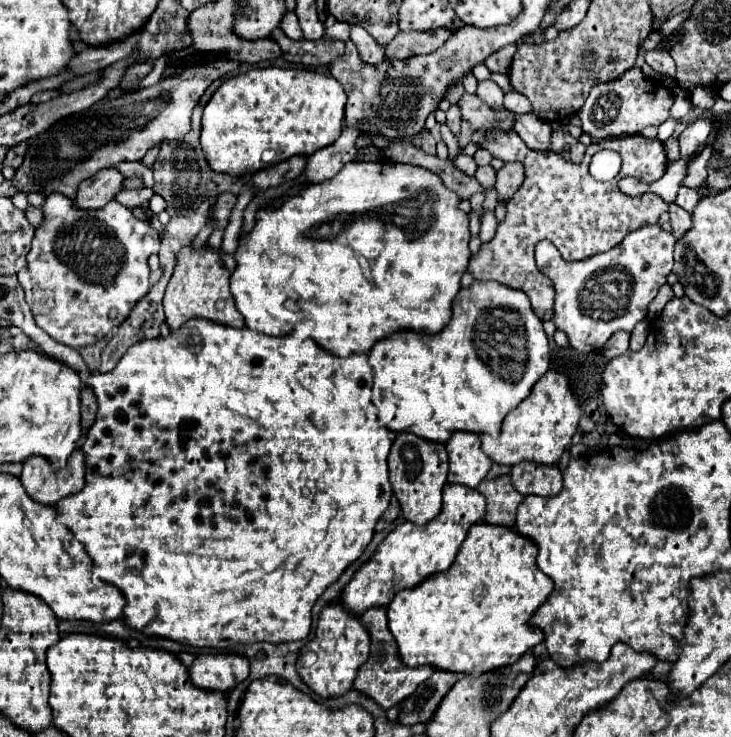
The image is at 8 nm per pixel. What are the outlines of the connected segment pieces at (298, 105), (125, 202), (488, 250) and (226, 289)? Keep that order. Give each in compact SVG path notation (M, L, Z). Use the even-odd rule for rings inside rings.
M252 68L236 78L222 82L222 86L212 94L202 116L200 146L212 170L230 176L254 174L264 168L262 161L272 166L274 162L288 160L298 154L312 156L316 150L336 142L344 124L344 106L346 94L340 82L336 82L332 76L298 68Z
M140 188L140 190L120 190L120 192L116 194L114 200L118 200L118 202L120 202L122 206L126 206L126 208L136 208L136 206L148 202L148 200L152 198L152 194L154 194L154 190L150 190L150 188Z
M490 132L484 148L504 163L520 162L524 166L526 178L506 204L506 218L502 224L498 224L496 236L488 244L482 244L480 252L470 258L468 272L476 280L494 280L508 288L522 290L529 297L532 310L542 321L552 320L555 292L551 281L538 270L534 262L534 246L538 240L550 240L566 262L578 262L608 252L610 248L618 246L628 232L656 224L660 214L668 212L668 204L656 194L630 198L618 188L618 180L624 176L634 176L644 182L654 182L664 176L666 152L658 138L642 138L634 134L590 144L582 164L572 164L556 152L544 154L528 150L516 132ZM598 150L614 150L622 158L620 174L608 182L598 182L588 172L588 164Z
M184 246L178 254L178 262L172 274L172 280L164 294L164 312L166 312L166 324L170 330L178 330L184 322L190 318L206 318L218 324L244 328L244 318L234 306L234 298L230 294L230 272L224 266L220 254L212 248L192 248ZM222 302L222 310L216 310L216 304Z

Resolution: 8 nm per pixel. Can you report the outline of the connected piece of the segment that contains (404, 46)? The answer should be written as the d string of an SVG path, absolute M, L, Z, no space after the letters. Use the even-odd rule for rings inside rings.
M446 30L398 32L398 36L386 46L384 60L404 60L418 54L430 54L438 46L442 46L450 36L452 34L446 34Z

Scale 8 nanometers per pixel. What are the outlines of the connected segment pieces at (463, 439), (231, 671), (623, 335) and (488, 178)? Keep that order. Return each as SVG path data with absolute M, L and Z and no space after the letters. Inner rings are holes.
M454 432L446 442L450 458L450 484L464 484L476 488L488 474L492 460L480 448L480 436L472 432Z
M200 654L190 666L190 680L200 690L228 692L248 678L248 658L236 654Z
M626 330L616 332L616 334L610 338L610 342L604 346L602 354L604 354L608 360L610 360L610 358L616 358L616 356L620 356L620 354L624 354L624 352L628 350L628 342L630 342L630 332L626 332Z
M482 166L482 168L478 168L478 170L476 170L474 178L476 178L476 180L482 184L484 192L488 192L488 190L494 186L496 172L494 172L494 168L492 168L492 166Z

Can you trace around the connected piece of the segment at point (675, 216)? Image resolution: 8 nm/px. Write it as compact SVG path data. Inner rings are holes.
M670 204L670 224L672 224L672 234L676 240L680 240L692 226L692 216L682 210L678 204Z

